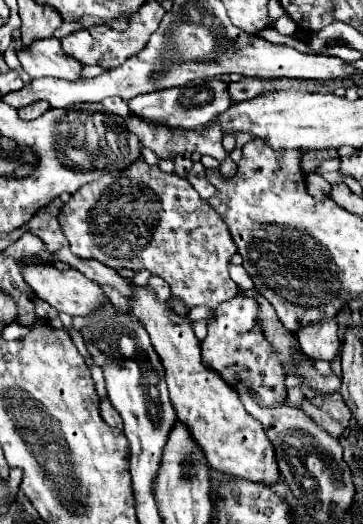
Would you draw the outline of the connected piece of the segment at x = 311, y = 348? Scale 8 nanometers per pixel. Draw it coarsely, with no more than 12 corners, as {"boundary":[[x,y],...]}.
{"boundary":[[336,319],[296,333],[302,353],[332,363],[340,351]]}

